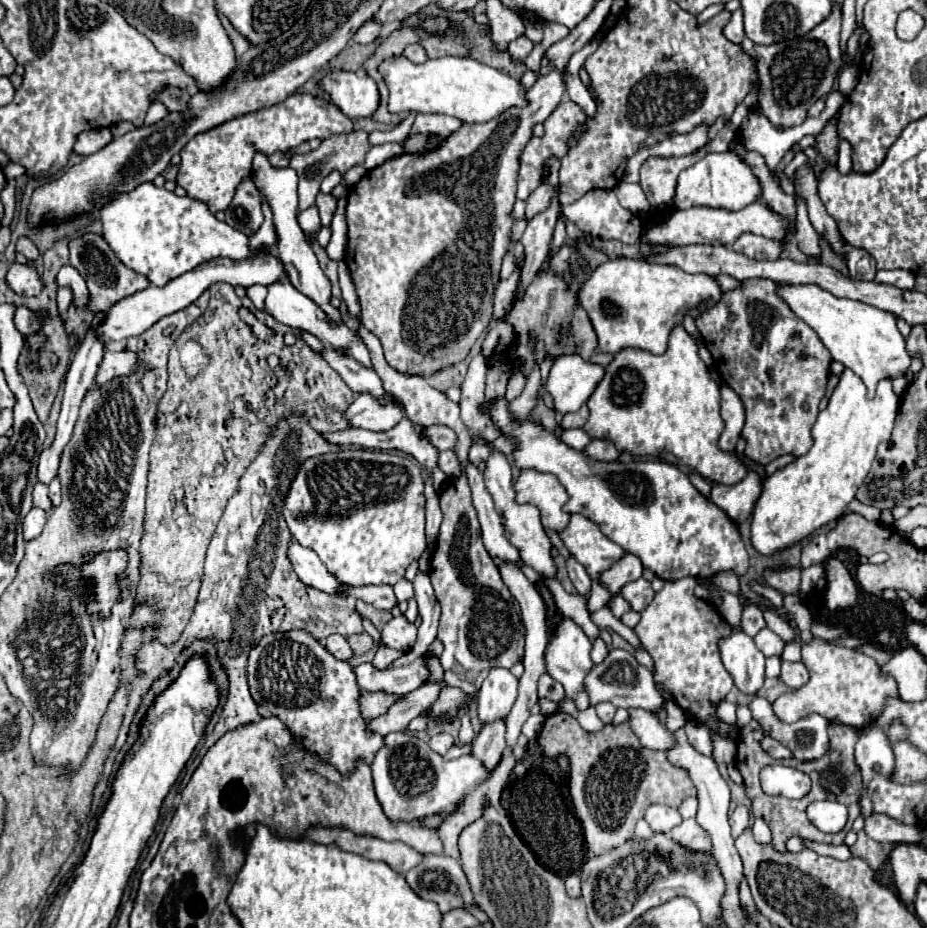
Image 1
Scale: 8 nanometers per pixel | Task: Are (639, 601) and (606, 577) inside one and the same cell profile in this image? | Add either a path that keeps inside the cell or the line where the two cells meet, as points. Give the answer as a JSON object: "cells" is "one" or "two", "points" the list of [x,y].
{"cells":"two","points":[[620,595],[621,588],[625,586],[625,584],[628,584],[629,582],[634,582],[635,580],[638,580],[640,577],[642,577]]}

